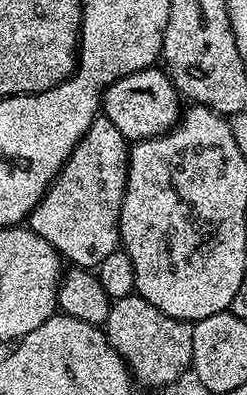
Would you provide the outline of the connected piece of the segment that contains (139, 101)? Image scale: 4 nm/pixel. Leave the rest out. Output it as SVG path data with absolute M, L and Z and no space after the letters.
M161 67L140 69L111 83L103 98L103 116L111 119L111 123L119 127L119 131L130 143L145 141L149 137L159 137L169 132L180 121L182 112L182 98L173 86L168 72Z

